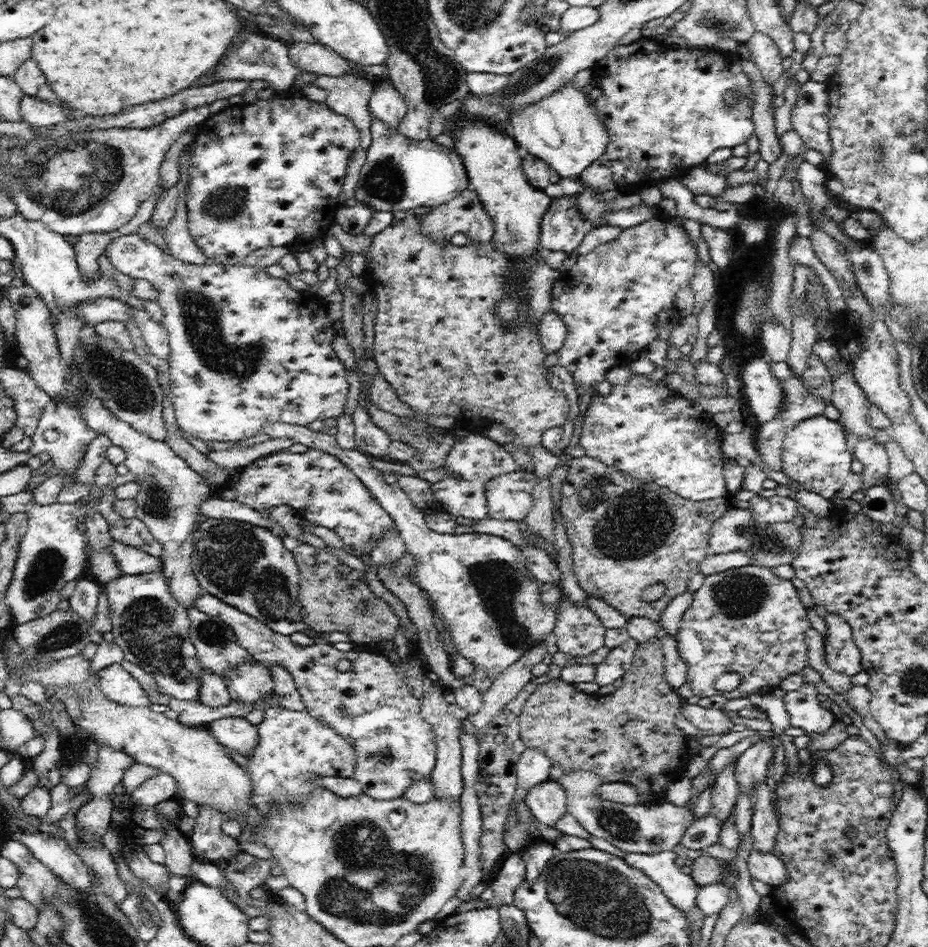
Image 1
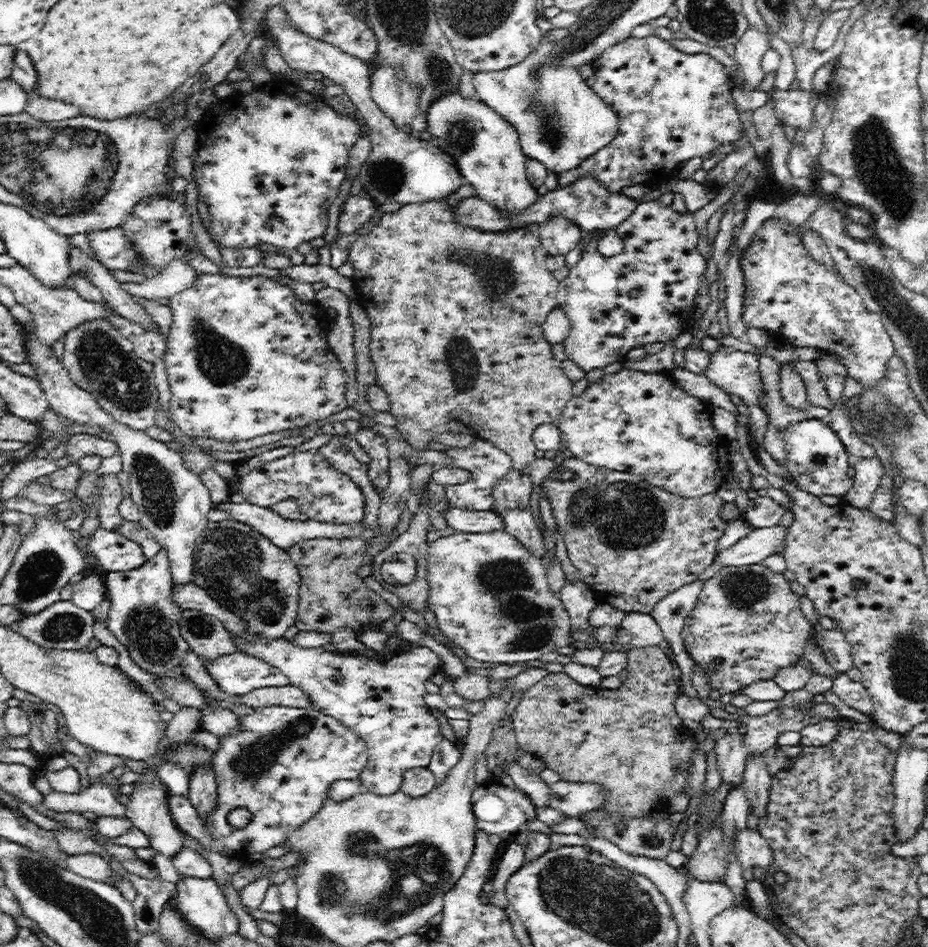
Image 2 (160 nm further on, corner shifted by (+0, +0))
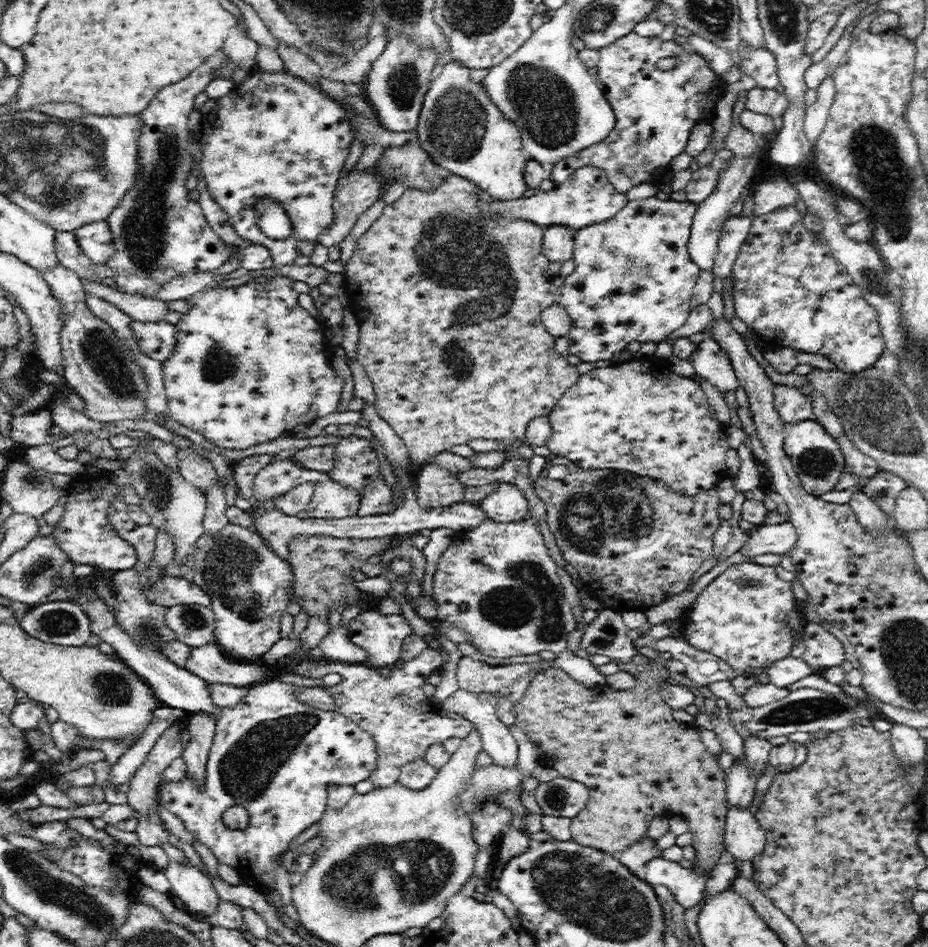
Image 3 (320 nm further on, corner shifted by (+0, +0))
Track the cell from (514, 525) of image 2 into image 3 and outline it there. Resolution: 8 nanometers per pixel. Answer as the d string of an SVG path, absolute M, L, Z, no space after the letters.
M502 483L494 494L484 499L481 507L494 522L514 524L531 518L529 502L524 494L510 483Z

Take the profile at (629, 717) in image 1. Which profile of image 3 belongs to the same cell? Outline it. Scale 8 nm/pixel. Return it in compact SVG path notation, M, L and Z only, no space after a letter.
M642 656L642 662L632 675L636 679L634 688L615 692L601 691L601 685L585 687L556 666L540 670L525 695L513 704L515 725L526 740L538 746L541 765L554 768L560 777L583 782L590 788L591 797L586 808L571 819L574 841L617 855L632 840L638 840L647 832L655 816L680 814L693 834L695 856L692 868L700 874L710 875L727 851L725 828L731 808L726 802L725 774L716 759L706 753L699 731L693 725L674 720L674 710L664 697L671 678L666 661Z

